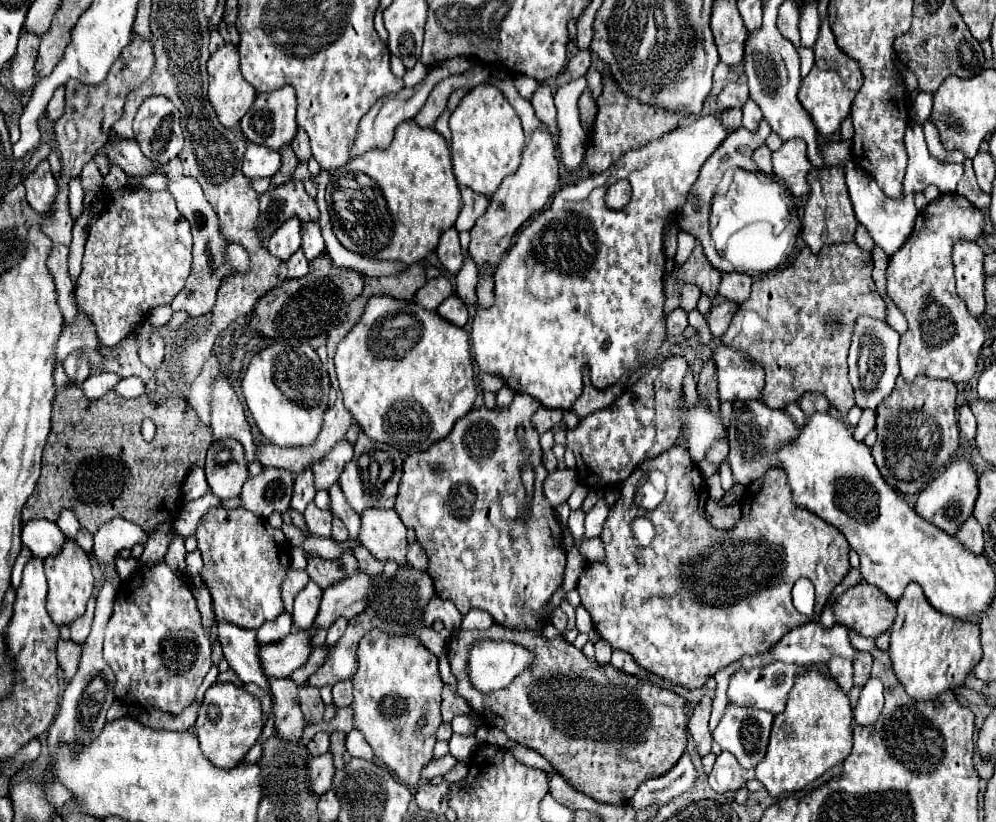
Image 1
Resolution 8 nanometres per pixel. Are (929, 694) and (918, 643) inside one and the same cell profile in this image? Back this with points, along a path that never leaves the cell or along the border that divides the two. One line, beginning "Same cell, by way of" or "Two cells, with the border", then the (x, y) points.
Same cell, by way of (919, 669)

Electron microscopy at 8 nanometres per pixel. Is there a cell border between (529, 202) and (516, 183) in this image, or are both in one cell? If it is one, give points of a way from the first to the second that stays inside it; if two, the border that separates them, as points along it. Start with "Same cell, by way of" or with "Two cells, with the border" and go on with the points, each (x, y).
Same cell, by way of (516, 197)

